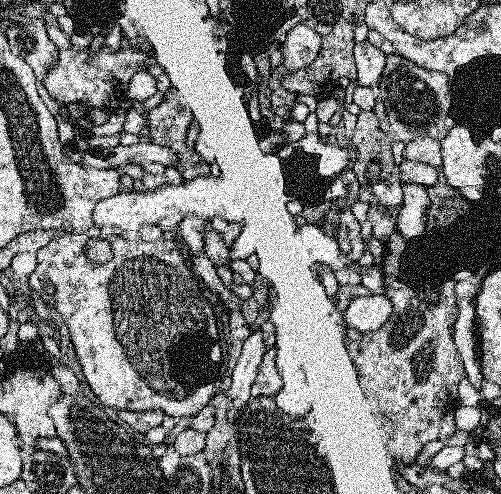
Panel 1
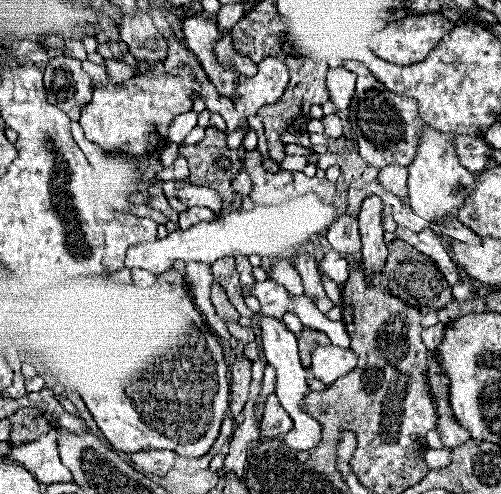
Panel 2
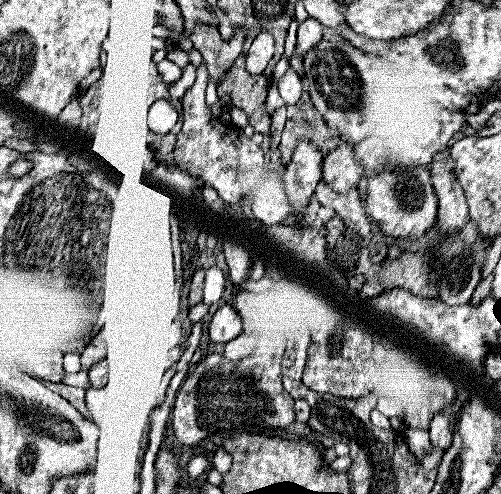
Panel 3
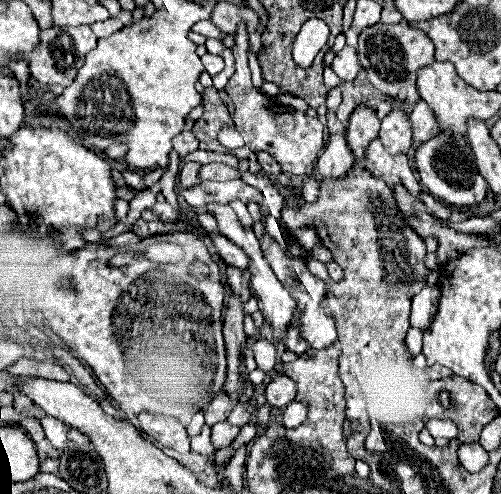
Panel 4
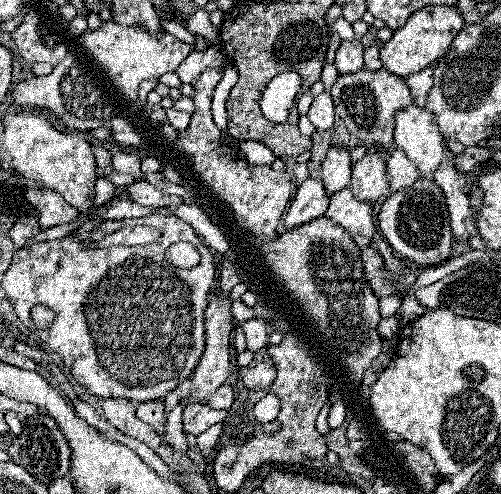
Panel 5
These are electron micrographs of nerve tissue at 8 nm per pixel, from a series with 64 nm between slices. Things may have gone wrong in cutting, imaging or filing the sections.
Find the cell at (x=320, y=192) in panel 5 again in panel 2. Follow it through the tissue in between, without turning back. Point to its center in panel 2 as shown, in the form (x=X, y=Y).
(x=343, y=235)

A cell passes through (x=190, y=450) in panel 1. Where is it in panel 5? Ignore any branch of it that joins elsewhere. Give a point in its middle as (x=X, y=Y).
(x=197, y=418)

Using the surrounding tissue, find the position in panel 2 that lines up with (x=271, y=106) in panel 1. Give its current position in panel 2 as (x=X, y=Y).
(x=269, y=158)

